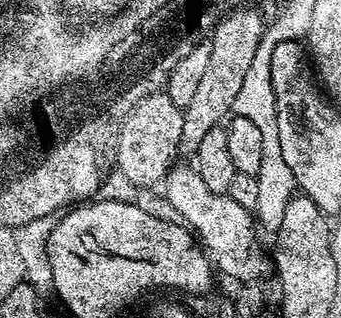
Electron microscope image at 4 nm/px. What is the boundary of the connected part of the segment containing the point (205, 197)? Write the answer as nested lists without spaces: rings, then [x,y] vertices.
[[[172,168],[162,182],[161,189],[167,192],[167,201],[180,213],[178,216],[193,230],[204,250],[209,254],[214,268],[227,277],[236,277],[239,283],[259,283],[267,272],[271,273],[273,261],[263,254],[259,241],[255,238],[257,221],[252,210],[233,203],[225,193],[214,193],[205,187],[201,175],[194,168]]]

